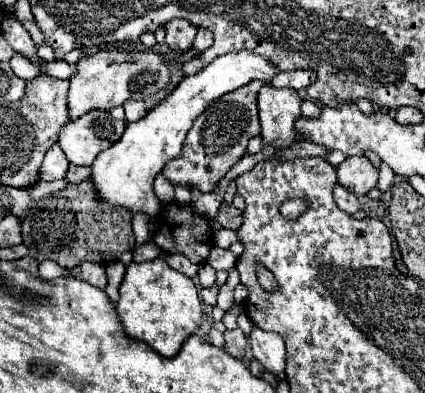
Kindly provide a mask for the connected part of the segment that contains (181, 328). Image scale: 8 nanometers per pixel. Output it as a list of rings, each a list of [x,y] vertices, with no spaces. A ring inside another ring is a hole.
[[[164,252],[154,260],[140,264],[132,262],[126,266],[116,310],[128,336],[146,342],[166,358],[174,356],[184,340],[202,324],[202,302],[196,284],[182,272],[166,266]]]

